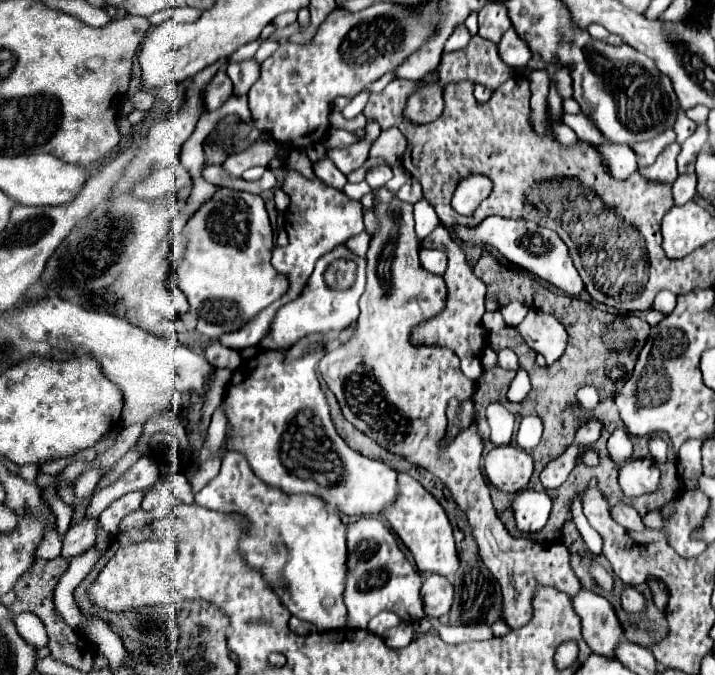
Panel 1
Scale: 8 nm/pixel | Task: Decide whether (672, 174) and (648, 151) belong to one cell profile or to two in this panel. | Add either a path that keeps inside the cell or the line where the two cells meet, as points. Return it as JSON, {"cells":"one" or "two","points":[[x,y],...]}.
{"cells":"two","points":[[639,169],[644,169],[654,164],[656,158],[659,158],[659,155],[669,145],[672,145],[676,142]]}

